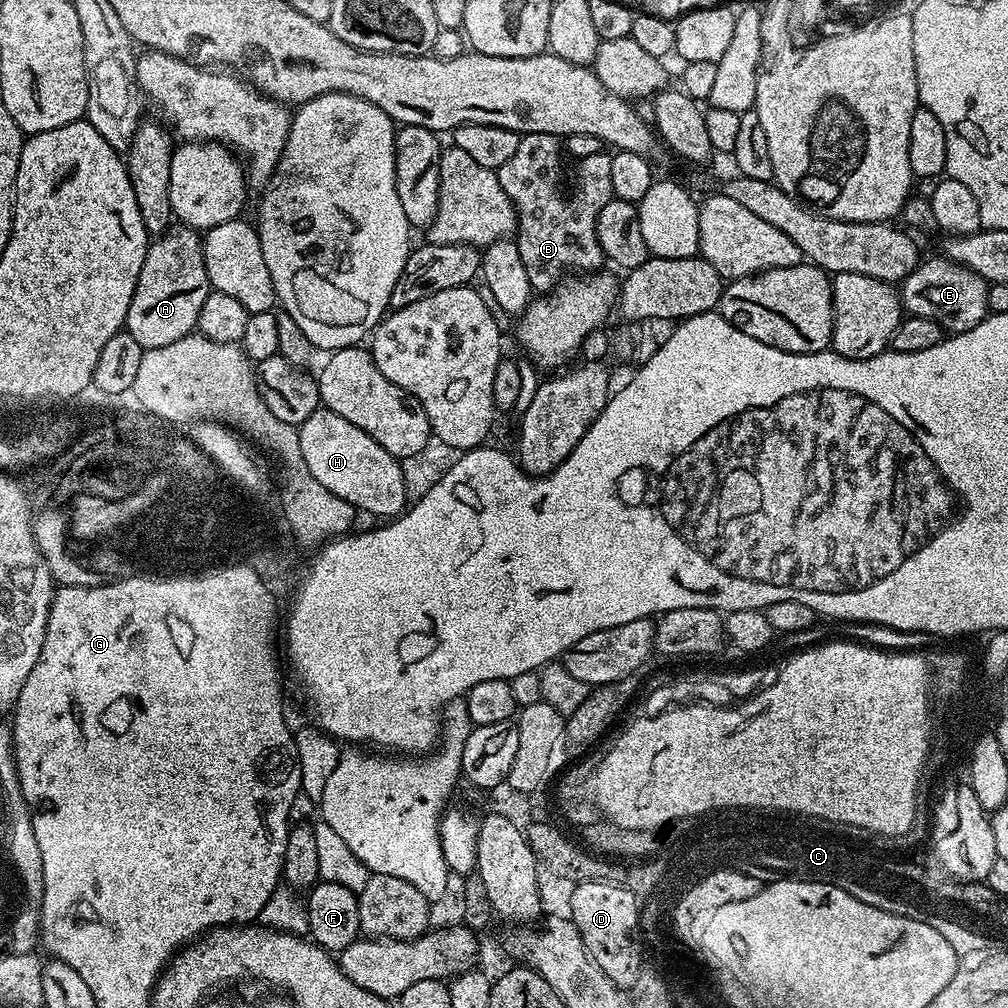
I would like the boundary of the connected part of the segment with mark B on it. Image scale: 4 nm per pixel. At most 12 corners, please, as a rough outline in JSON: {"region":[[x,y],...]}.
{"region":[[525,132],[495,169],[533,289],[606,264],[612,156],[560,189],[561,137]]}

